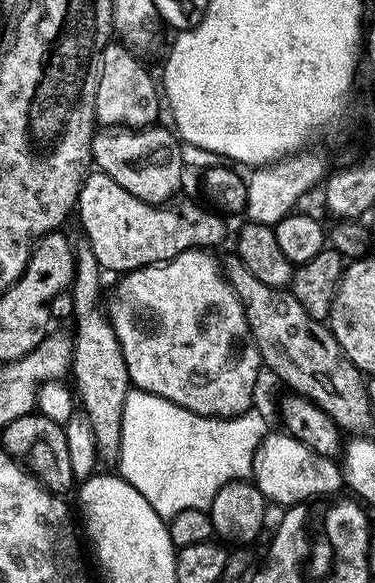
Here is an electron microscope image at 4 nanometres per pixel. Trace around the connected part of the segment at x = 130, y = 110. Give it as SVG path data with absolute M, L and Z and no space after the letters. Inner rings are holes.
M119 42L102 49L99 81L95 91L95 119L103 126L126 126L142 130L154 125L161 108L161 92L157 80L147 73L147 64Z

